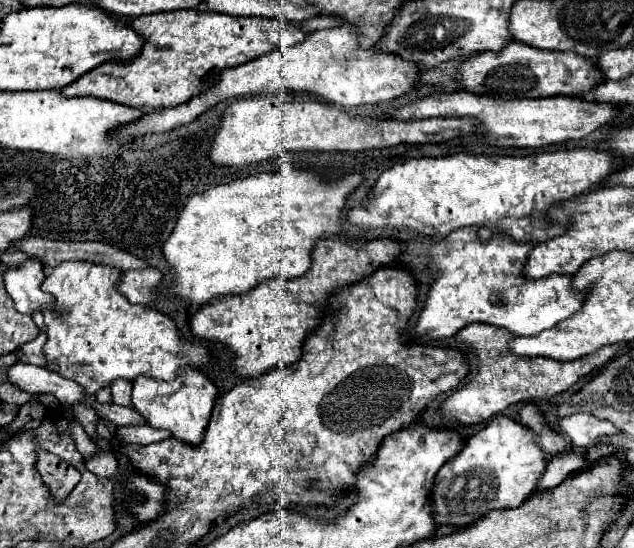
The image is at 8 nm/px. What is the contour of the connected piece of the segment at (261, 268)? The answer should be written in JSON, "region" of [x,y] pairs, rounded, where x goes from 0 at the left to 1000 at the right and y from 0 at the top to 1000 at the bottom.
{"region":[[[443,310],[443,314],[434,314],[434,318],[421,318],[421,314],[412,314],[412,318],[402,318],[402,321],[393,321],[393,325],[383,325],[383,328],[371,328],[371,332],[361,332],[361,336],[349,336],[349,339],[339,339],[339,343],[330,343],[326,350],[320,354],[308,354],[304,361],[295,365],[282,401],[279,401],[279,412],[276,420],[270,423],[270,431],[263,434],[263,442],[257,445],[257,464],[263,471],[263,478],[273,485],[276,493],[276,515],[270,522],[270,533],[292,544],[298,555],[311,555],[311,558],[320,558],[326,555],[333,544],[339,540],[349,540],[349,536],[383,536],[390,529],[396,529],[396,522],[405,522],[412,511],[418,507],[472,507],[475,500],[484,496],[484,489],[491,489],[491,460],[500,445],[500,438],[506,434],[516,434],[516,427],[535,427],[538,423],[538,383],[550,361],[550,354],[573,332],[576,325],[569,318],[544,318],[541,325],[535,328],[509,328],[509,321],[491,314],[491,310]]]}

